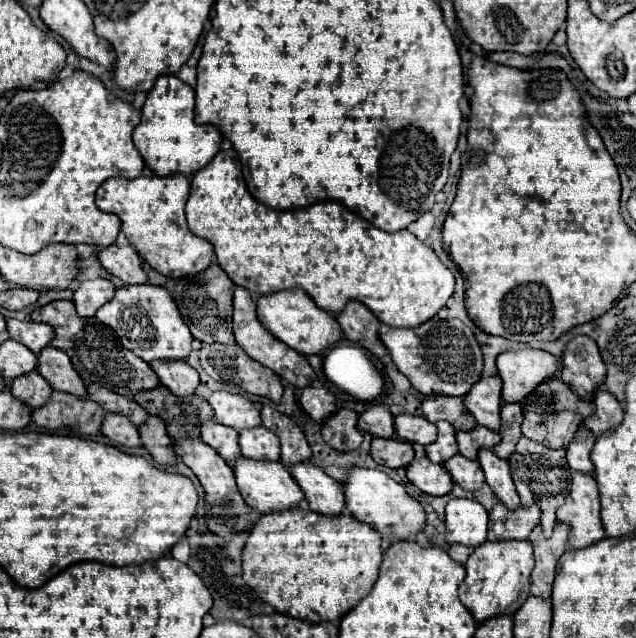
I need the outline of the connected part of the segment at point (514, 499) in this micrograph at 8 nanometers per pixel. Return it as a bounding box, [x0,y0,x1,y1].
[479,449,519,509]

